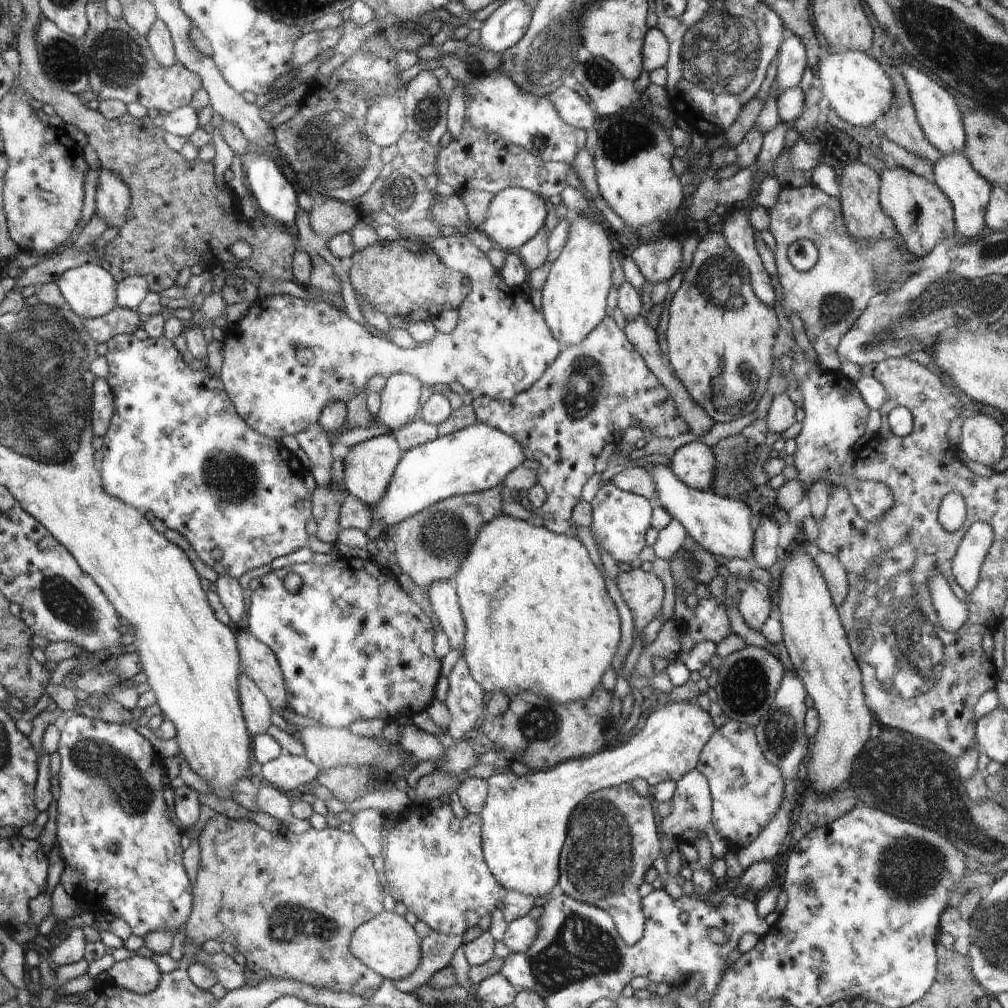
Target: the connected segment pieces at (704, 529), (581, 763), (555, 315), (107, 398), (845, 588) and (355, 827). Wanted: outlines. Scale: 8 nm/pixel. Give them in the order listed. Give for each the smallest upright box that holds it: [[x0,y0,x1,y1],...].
[[644,465,755,562],[480,701,716,898],[541,212,612,350],[93,378,115,438],[813,551,850,608],[351,809,383,856]]

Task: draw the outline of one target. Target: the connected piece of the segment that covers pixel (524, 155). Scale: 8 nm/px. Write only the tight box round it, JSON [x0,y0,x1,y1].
[436,117,568,197]

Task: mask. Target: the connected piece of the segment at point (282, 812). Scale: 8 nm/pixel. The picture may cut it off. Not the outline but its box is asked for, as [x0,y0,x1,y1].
[255,786,297,827]

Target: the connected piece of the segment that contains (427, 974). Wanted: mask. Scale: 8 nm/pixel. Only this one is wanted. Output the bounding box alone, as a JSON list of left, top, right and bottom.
[396,931,464,993]

